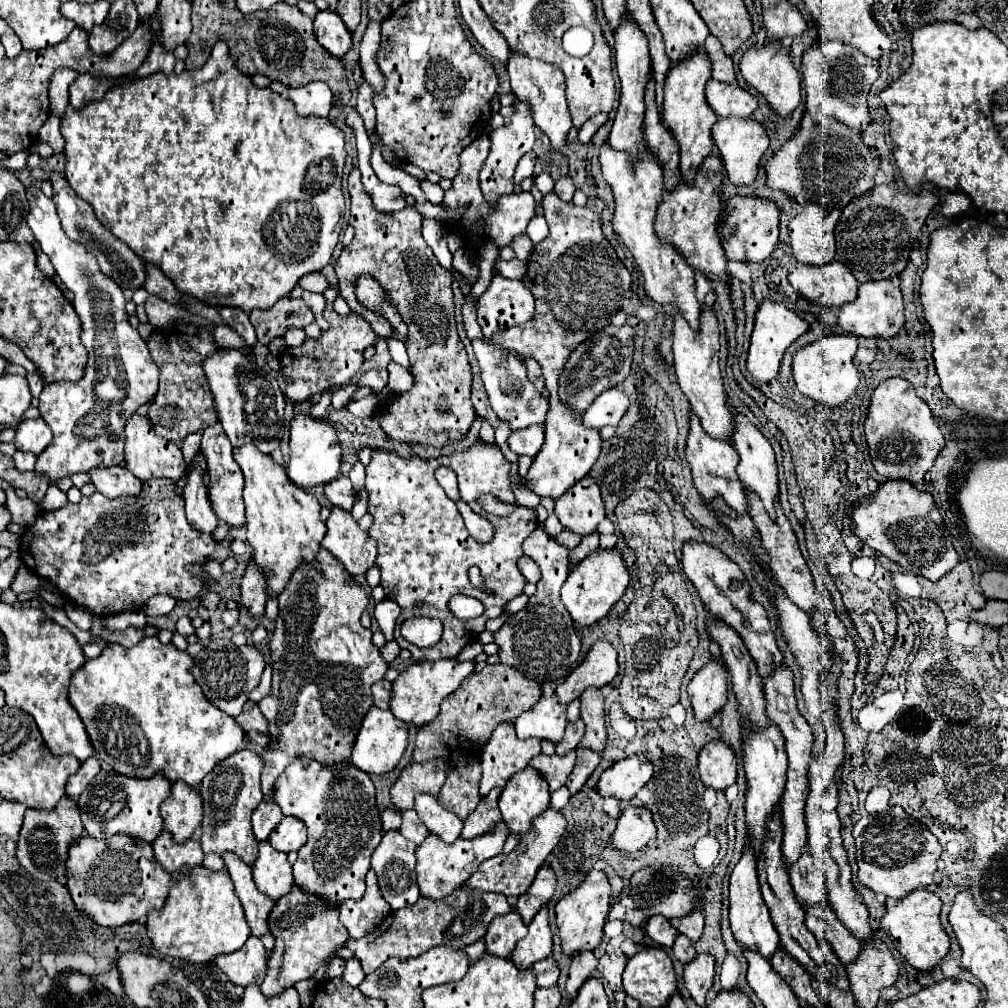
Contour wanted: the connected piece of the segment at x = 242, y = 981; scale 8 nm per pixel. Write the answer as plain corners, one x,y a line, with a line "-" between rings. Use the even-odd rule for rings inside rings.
251,936
241,950
221,954
215,958
215,962
233,984
239,986
247,986
251,982
261,984
267,970
267,952
263,942
257,936

